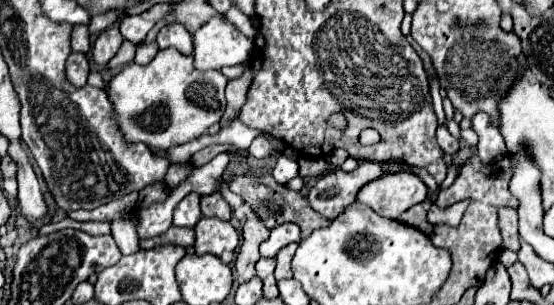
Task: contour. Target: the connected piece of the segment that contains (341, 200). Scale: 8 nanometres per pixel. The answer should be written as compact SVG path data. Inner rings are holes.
M361 162L359 168L353 172L333 170L317 180L317 184L309 192L311 208L323 214L325 218L333 220L339 214L343 214L345 206L355 202L357 192L369 184L371 180L377 180L383 176L383 168L377 162Z

